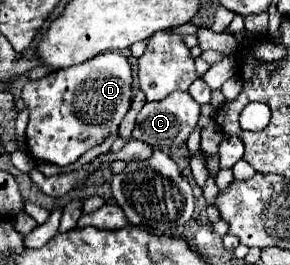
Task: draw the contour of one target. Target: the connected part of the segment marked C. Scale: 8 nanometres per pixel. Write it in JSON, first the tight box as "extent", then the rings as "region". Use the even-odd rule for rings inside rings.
{"extent":[133,91,199,149],"region":[[[177,91],[177,93],[171,93],[169,97],[165,97],[161,101],[145,103],[145,107],[137,115],[137,125],[133,129],[133,139],[145,141],[153,149],[175,147],[175,145],[181,145],[181,143],[187,141],[189,133],[197,125],[197,119],[199,119],[199,105],[197,105],[197,101],[193,101],[189,93]]]}

